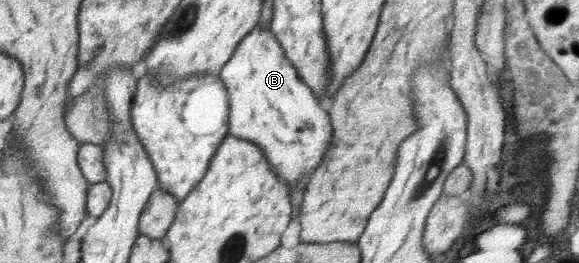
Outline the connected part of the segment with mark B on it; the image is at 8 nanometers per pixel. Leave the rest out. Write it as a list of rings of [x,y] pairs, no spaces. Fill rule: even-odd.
[[[270,24],[266,30],[256,25],[234,50],[232,58],[226,62],[218,75],[226,88],[229,100],[228,134],[234,138],[253,143],[266,156],[274,174],[286,182],[288,188],[294,188],[304,178],[309,178],[314,170],[322,164],[324,154],[333,143],[334,127],[330,123],[330,115],[321,108],[319,98],[299,78],[296,68],[285,58],[282,46],[278,44],[274,34],[270,32]]]

